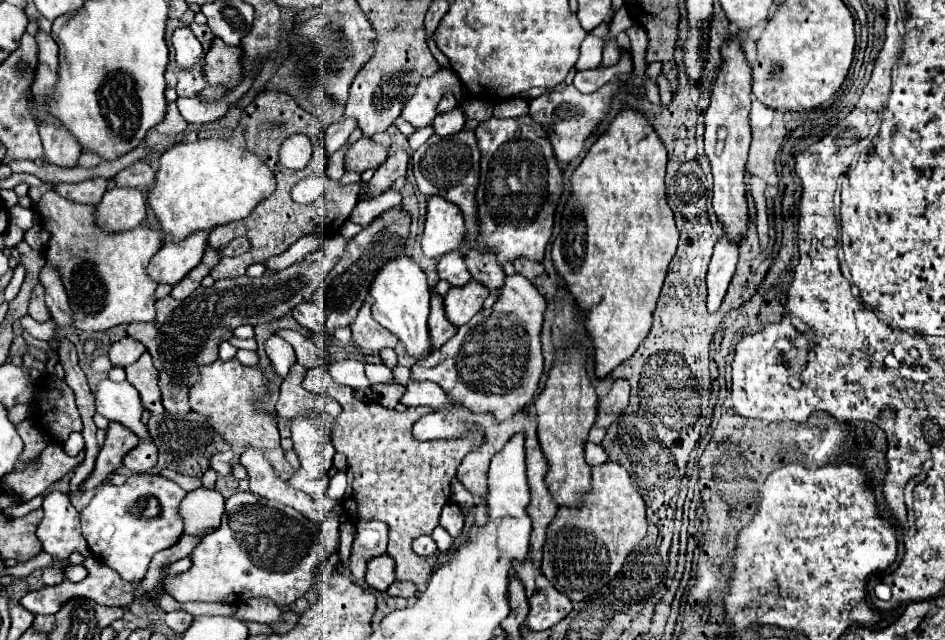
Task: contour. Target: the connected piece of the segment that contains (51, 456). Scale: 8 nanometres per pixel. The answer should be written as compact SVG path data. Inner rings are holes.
M50 443L36 463L32 463L26 471L14 471L4 475L4 483L10 483L12 489L22 497L22 501L30 501L38 495L44 495L52 483L62 479L68 471L76 469L84 459L84 451L76 457L70 457L62 451L60 445Z

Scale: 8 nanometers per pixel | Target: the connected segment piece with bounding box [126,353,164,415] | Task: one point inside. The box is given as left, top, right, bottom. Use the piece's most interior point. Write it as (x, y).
(143, 375)

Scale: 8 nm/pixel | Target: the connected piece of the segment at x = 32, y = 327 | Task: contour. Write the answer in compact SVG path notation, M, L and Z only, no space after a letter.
M24 315L22 317L22 327L36 339L42 339L42 341L50 341L54 339L54 321L48 321L48 323L38 323L34 321L30 315Z

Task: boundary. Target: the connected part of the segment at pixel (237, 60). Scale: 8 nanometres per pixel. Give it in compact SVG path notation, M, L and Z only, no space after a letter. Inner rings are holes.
M218 37L212 41L210 51L204 57L204 77L208 85L224 85L234 89L242 81L242 47L228 47Z

